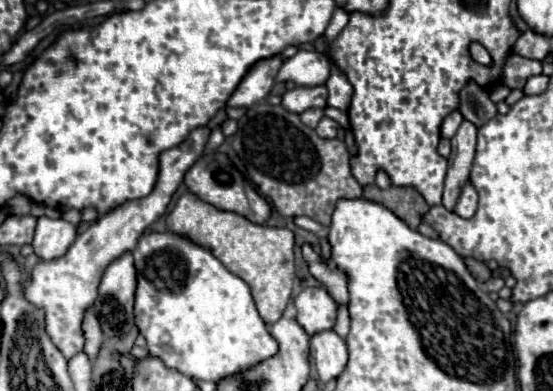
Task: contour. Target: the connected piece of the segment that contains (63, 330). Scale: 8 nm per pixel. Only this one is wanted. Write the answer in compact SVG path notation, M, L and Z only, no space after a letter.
M201 126L195 128L187 136L187 140L181 142L179 146L163 150L159 154L159 178L149 196L127 200L111 208L109 212L101 214L97 222L93 222L85 232L77 236L77 240L73 242L73 246L67 250L65 256L51 262L39 262L33 268L33 278L25 290L25 298L29 298L29 302L45 310L47 334L51 336L53 344L63 352L67 360L83 350L85 338L81 334L81 320L85 310L91 308L97 298L97 286L101 282L105 266L109 266L109 262L117 260L121 254L131 252L137 246L139 234L145 228L149 228L167 210L179 182L183 180L185 172L193 166L193 162L203 154L207 140L209 140L209 128Z

